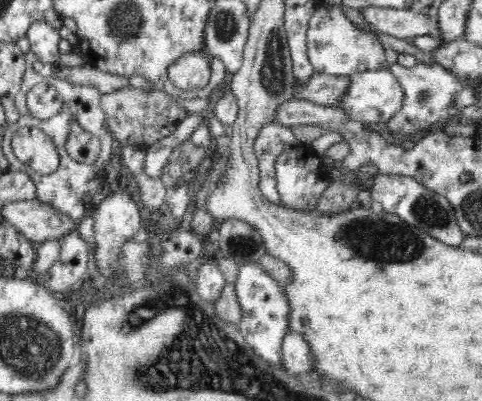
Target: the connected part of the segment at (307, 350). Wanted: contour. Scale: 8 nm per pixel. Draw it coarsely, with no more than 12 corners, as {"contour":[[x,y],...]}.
{"contour":[[291,330],[282,344],[289,374],[316,367],[308,337]]}

